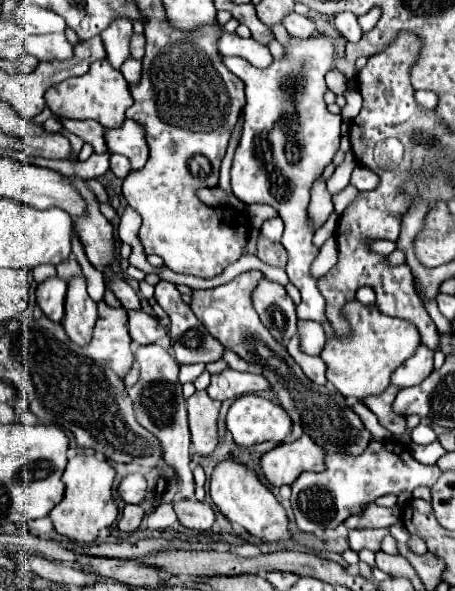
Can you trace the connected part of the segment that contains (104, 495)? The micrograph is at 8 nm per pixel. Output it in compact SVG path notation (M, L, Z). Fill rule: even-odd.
M79 452L67 462L63 472L65 496L63 500L49 512L49 518L55 526L55 532L81 544L93 544L101 528L109 528L117 520L117 506L113 502L111 486L113 486L115 470L107 460L99 460L97 456L87 456Z

